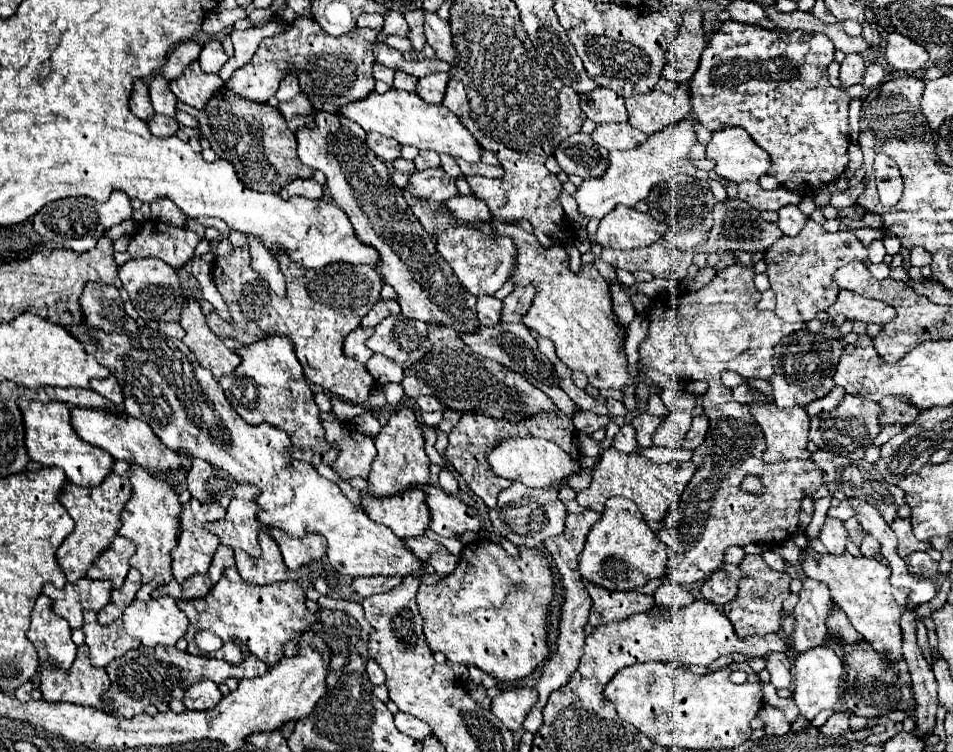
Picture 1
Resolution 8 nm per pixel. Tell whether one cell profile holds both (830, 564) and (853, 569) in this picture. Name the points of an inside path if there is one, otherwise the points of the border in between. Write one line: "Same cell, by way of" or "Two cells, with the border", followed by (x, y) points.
Same cell, by way of (842, 570)

